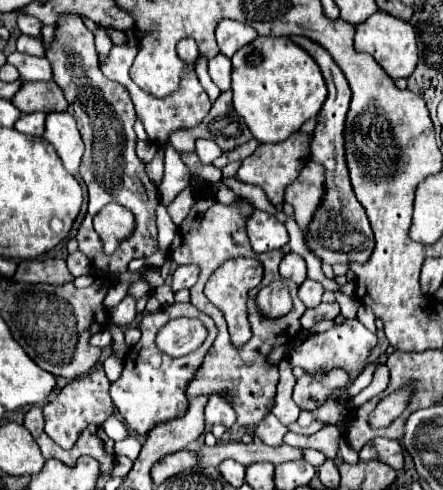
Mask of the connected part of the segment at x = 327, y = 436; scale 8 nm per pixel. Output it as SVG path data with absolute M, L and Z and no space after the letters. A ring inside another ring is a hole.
M332 424L324 426L322 430L318 430L316 434L312 436L300 436L300 434L294 434L294 432L288 432L284 436L284 442L290 444L290 446L296 446L296 448L312 448L312 450L318 450L322 452L326 458L330 460L336 460L338 458L338 452L340 452L340 430Z

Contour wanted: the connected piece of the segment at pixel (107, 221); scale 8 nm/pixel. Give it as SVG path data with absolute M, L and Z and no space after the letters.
M120 204L104 206L100 214L94 218L94 230L98 232L107 255L112 254L122 240L130 238L134 234L134 228L136 228L134 214Z

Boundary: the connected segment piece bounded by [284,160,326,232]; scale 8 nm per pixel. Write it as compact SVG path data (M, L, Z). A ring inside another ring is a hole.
M308 160L284 194L284 200L294 206L294 218L302 232L310 226L310 218L314 218L314 210L318 210L322 194L326 194L326 170L322 164Z

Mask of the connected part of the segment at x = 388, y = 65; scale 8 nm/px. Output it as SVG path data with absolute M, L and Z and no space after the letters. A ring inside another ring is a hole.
M376 12L372 14L366 22L356 26L356 38L354 46L358 52L368 52L370 56L376 58L376 62L388 72L390 78L408 78L418 62L418 48L416 48L416 32L410 22L394 18L386 12Z

